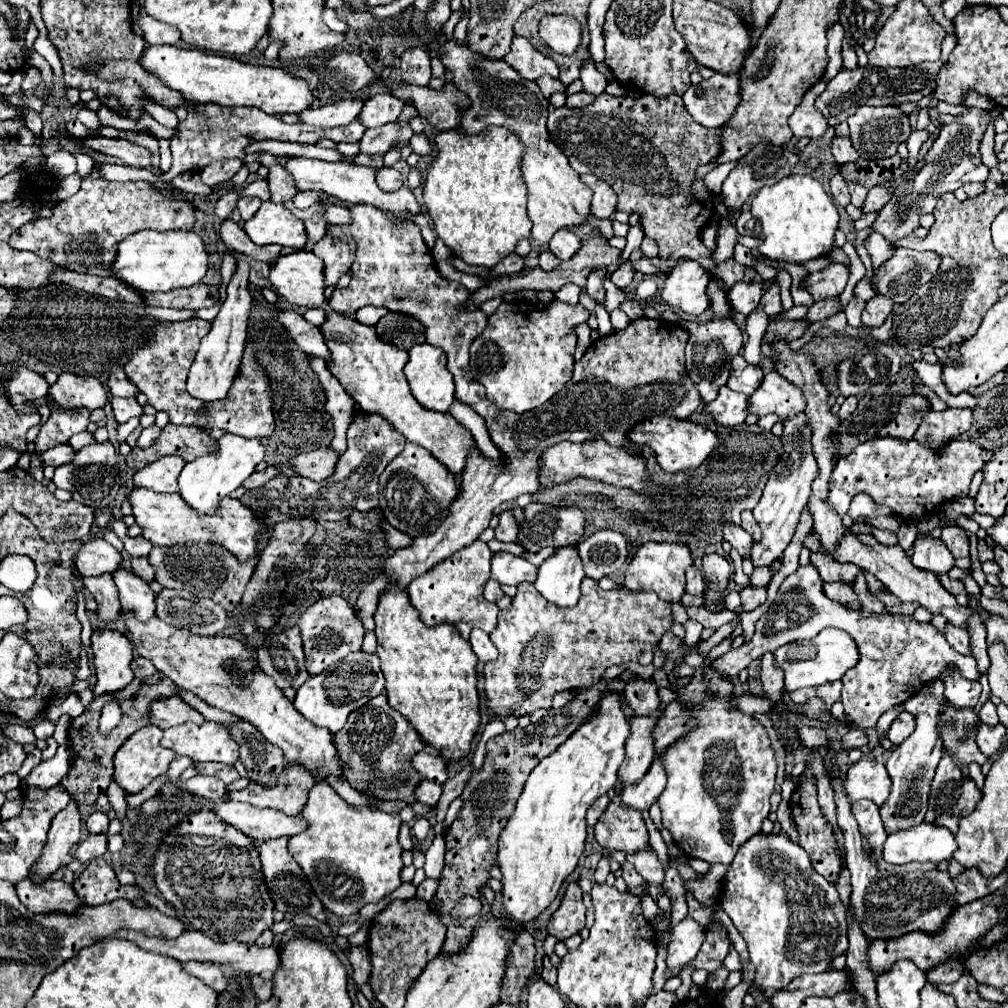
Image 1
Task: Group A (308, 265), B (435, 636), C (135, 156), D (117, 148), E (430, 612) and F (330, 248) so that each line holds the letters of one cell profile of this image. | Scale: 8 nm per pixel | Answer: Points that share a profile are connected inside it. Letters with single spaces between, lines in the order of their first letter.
A
B
C D
E
F

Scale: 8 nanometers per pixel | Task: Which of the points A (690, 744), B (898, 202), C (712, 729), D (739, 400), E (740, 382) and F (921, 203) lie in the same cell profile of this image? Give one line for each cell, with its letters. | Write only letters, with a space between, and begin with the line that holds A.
A C
B F
D
E

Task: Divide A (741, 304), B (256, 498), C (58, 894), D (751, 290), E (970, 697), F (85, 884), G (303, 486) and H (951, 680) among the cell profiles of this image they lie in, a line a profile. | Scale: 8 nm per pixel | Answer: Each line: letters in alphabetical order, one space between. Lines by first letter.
A D
B G
C
E H
F

